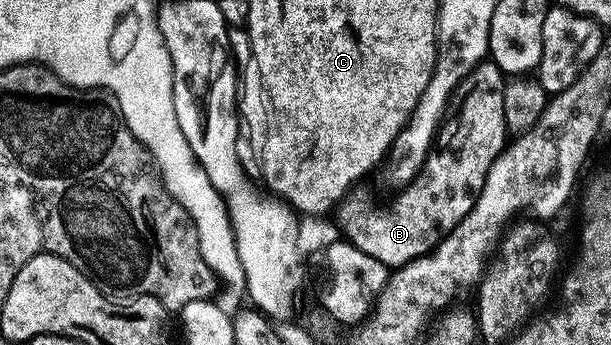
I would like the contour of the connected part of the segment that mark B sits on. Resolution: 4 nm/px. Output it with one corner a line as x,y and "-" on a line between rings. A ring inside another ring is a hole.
492,62
476,64
467,74
467,78
463,78
463,82
459,82
459,86
453,91
451,101
453,128
445,126
439,132
440,143
442,140
443,143
449,144
449,148
440,148
440,146
430,148
421,173
396,193
397,197
394,198
390,208
376,208
369,196
346,195
335,208
337,224
341,227
340,235
345,240
353,236
349,241
350,244
363,250
363,254
371,254
371,258
383,262
390,270
396,270
420,256
428,256
451,230
455,230
455,226
459,226
459,222
463,222
463,218
475,206
492,163
499,158
499,154
506,146
507,129
503,118
503,94
506,83
506,73
501,71
499,65

